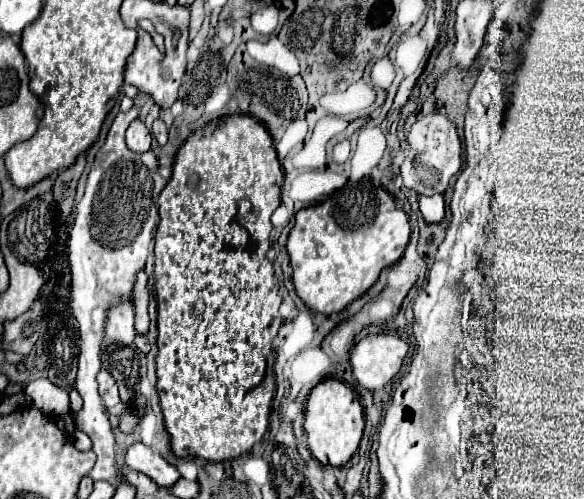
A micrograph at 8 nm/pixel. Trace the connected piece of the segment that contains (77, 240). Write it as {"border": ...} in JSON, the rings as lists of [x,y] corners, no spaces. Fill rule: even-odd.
{"border":[[[132,107],[128,113],[118,113],[104,145],[96,153],[92,171],[86,181],[86,193],[76,205],[76,217],[70,231],[70,297],[68,315],[78,323],[80,335],[80,357],[78,357],[78,379],[76,389],[84,399],[84,407],[78,413],[76,427],[92,439],[92,451],[98,455],[96,465],[90,469],[88,477],[94,481],[104,479],[114,483],[118,477],[116,469],[116,449],[114,433],[98,395],[96,373],[100,371],[100,343],[104,337],[104,317],[112,301],[128,297],[134,287],[136,273],[144,269],[146,257],[150,253],[150,241],[154,239],[158,225],[158,195],[166,181],[158,173],[158,159],[154,151],[134,153],[126,147],[124,131],[138,119],[140,107]]]}

